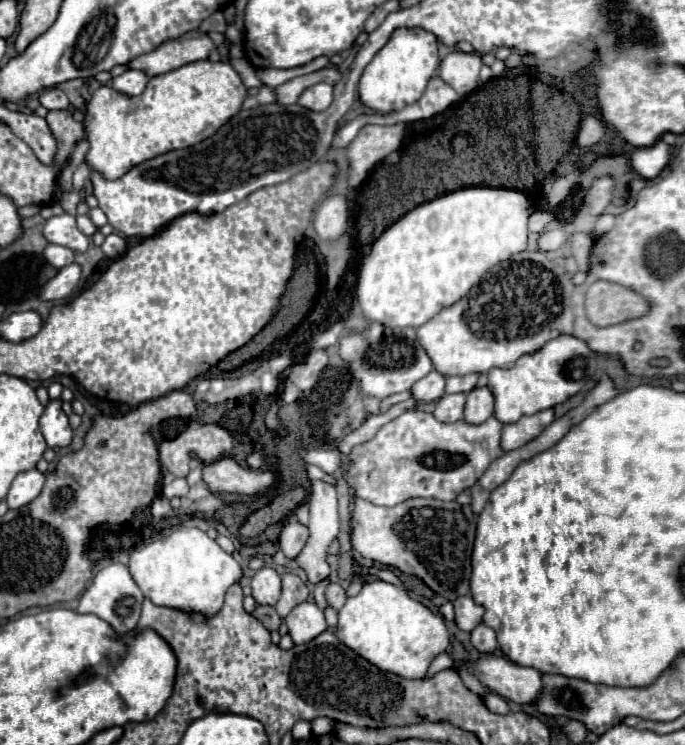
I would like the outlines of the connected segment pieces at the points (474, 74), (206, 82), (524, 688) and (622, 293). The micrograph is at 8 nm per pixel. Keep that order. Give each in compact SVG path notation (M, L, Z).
M452 51L440 63L438 77L450 81L450 85L460 93L468 95L478 87L478 75L482 67L482 57L478 53Z
M194 61L188 65L182 65L174 71L168 71L164 75L156 75L148 81L146 91L138 97L124 95L112 87L102 85L90 99L86 107L86 133L90 141L90 151L86 153L86 159L92 169L100 171L108 179L116 179L122 173L126 173L130 167L162 155L166 151L174 149L186 149L190 145L196 145L198 141L204 141L206 137L212 137L234 113L240 111L242 101L246 99L246 87L240 79L240 75L232 69L232 65L218 61Z
M486 655L478 663L466 667L478 675L482 685L498 693L504 699L510 699L518 705L530 705L540 699L544 691L542 673L534 667L522 667L506 657Z
M596 281L588 291L588 319L598 327L624 323L648 315L650 303L636 291L610 281Z

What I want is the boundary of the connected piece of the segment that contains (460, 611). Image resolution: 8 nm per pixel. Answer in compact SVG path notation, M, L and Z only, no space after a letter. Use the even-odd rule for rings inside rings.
M470 595L458 597L454 601L454 611L456 611L454 621L456 621L456 625L458 625L460 631L472 631L476 625L482 623L484 609L480 605L476 605Z

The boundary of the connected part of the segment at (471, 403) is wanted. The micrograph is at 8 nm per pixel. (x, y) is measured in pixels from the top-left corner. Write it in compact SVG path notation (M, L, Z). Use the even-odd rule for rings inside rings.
M488 387L474 389L468 393L466 407L464 407L464 421L472 425L484 423L494 411L494 397Z

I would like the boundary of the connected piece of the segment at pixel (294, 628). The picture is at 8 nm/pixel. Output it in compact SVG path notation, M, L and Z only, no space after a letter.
M304 601L298 607L294 607L284 621L286 621L288 633L296 645L312 641L314 637L318 637L320 633L324 633L328 629L322 609L312 601Z

